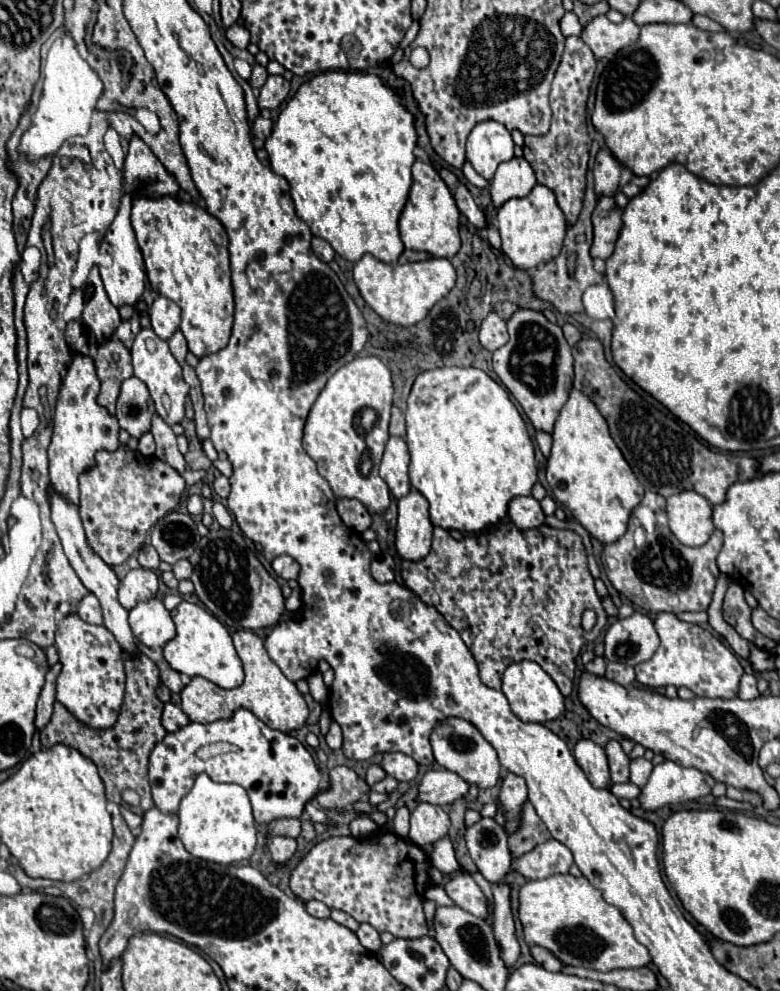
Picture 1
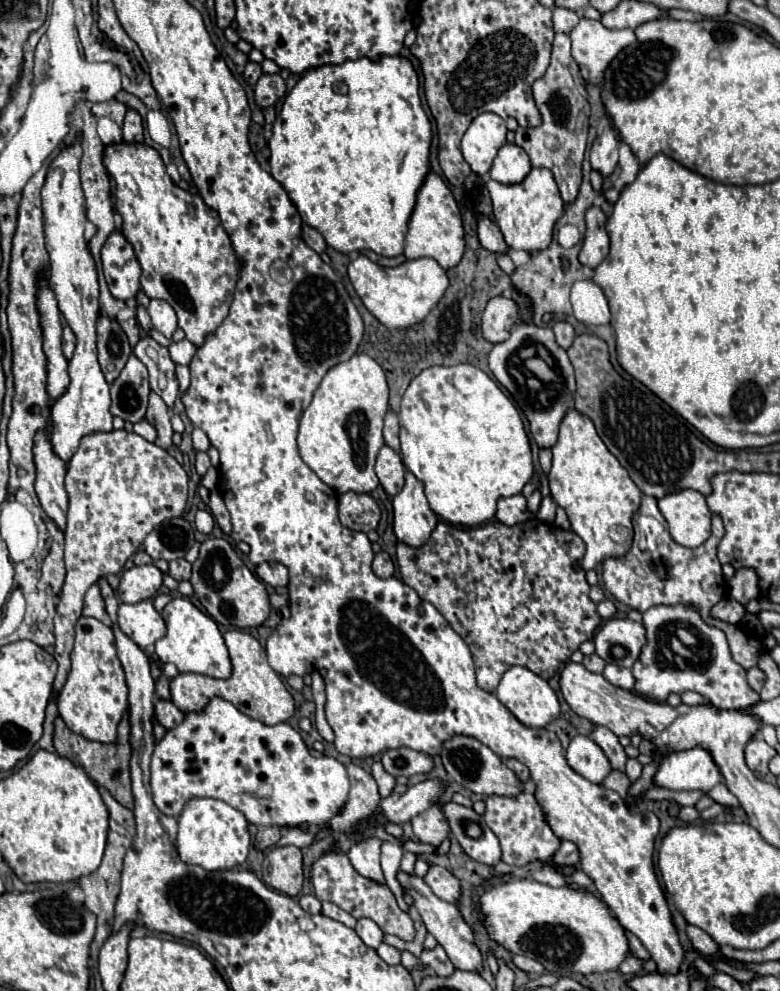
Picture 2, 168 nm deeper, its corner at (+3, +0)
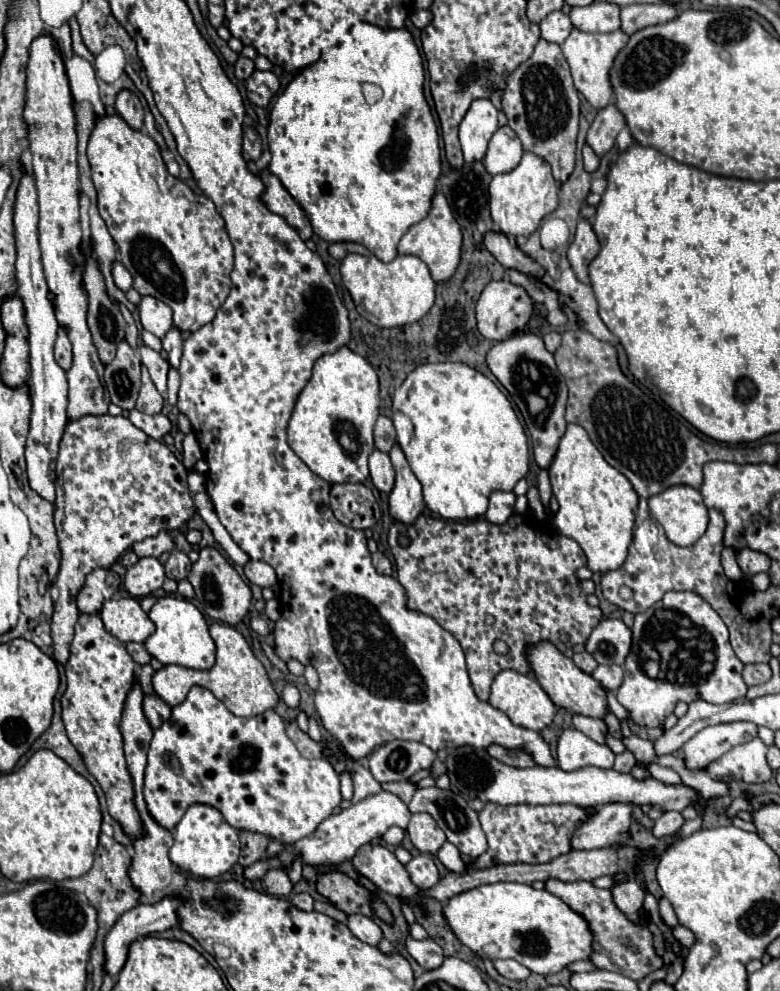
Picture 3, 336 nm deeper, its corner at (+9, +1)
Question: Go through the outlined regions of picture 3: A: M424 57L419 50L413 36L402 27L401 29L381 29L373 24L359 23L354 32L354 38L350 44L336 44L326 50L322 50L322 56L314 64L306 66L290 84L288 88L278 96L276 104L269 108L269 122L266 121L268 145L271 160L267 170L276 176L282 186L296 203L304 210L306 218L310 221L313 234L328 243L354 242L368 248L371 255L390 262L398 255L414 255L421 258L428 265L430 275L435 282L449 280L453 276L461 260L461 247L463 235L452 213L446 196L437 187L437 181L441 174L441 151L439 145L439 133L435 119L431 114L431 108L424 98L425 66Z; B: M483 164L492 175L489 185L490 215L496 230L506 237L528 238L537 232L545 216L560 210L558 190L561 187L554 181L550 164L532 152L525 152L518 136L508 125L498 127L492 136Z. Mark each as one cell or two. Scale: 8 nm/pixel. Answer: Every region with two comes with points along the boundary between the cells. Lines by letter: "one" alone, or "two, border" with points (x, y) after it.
A: two, border (438, 190), (431, 197), (429, 209), (423, 218), (401, 236), (396, 246), (398, 254)
B: two, border (524, 151), (519, 161), (510, 171), (497, 173), (492, 177)

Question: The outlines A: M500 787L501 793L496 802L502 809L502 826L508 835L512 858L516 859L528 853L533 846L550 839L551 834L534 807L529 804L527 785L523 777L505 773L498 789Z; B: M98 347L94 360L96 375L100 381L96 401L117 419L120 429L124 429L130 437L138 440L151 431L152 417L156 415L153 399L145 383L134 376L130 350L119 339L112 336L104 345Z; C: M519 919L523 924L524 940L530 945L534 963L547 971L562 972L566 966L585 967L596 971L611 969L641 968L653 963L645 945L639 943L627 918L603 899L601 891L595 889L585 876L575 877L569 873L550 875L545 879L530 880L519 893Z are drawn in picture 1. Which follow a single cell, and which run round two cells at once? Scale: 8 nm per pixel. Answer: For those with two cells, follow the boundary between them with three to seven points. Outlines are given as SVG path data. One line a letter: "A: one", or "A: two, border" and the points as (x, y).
A: two, border (527, 799), (523, 806), (523, 822), (521, 826), (508, 836)
B: two, border (134, 376), (129, 376), (120, 385), (114, 416)
C: two, border (530, 946), (533, 943), (548, 948), (565, 966)

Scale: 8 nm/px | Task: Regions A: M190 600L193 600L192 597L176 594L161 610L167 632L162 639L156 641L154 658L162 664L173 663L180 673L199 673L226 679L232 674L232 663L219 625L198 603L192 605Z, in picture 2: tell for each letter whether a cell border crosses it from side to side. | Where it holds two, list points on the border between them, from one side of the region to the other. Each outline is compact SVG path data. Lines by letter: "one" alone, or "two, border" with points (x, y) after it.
A: one

